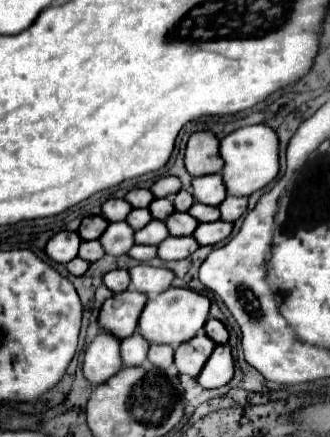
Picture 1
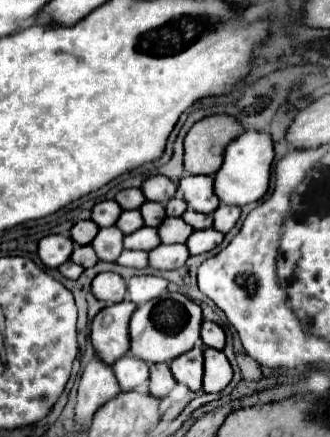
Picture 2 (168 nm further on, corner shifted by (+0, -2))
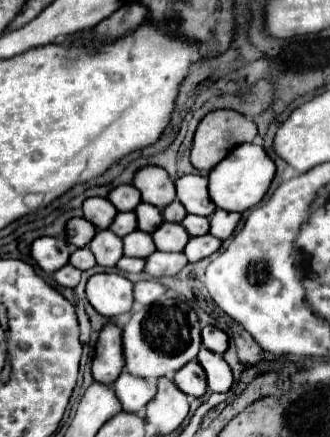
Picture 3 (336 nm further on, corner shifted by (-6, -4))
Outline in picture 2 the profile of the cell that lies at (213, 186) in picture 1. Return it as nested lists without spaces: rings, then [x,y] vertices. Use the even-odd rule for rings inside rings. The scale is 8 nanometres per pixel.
[[[187,175],[179,181],[179,193],[193,211],[213,213],[219,207],[217,195],[213,195],[213,177],[209,175]]]

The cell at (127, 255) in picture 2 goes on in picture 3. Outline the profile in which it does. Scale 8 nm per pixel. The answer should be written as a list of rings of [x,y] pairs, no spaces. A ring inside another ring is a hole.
[[[121,257],[117,267],[121,271],[127,271],[127,273],[141,273],[143,267],[145,267],[145,259],[139,259],[139,257]]]

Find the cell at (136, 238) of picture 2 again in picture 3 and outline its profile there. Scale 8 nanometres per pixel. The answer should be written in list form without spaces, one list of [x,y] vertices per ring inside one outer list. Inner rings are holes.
[[[135,231],[135,233],[129,233],[125,239],[123,239],[123,253],[127,257],[149,257],[151,253],[155,253],[157,247],[153,243],[153,237],[143,233],[143,231]]]

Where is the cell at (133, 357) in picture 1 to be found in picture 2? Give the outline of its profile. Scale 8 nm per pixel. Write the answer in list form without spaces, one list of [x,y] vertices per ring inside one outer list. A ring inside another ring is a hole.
[[[121,357],[115,365],[113,365],[113,373],[117,375],[117,383],[121,387],[121,391],[137,391],[143,389],[145,383],[149,381],[149,367],[145,363],[141,363],[135,357]]]

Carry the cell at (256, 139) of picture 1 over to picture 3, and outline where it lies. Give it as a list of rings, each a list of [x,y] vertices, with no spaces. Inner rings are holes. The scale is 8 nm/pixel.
[[[243,143],[243,145],[235,147],[225,157],[225,161],[221,161],[209,173],[209,195],[219,209],[243,213],[245,209],[251,209],[265,197],[273,175],[275,175],[275,163],[267,155],[263,145],[261,143]]]

